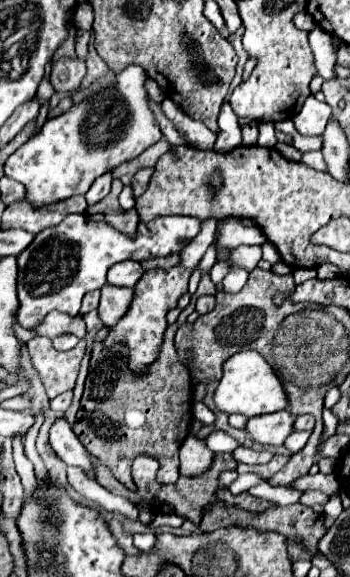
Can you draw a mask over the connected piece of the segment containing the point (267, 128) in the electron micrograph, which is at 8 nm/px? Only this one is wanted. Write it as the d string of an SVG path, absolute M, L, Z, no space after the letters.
M257 123L259 125L259 145L261 147L275 147L275 127L273 123Z

